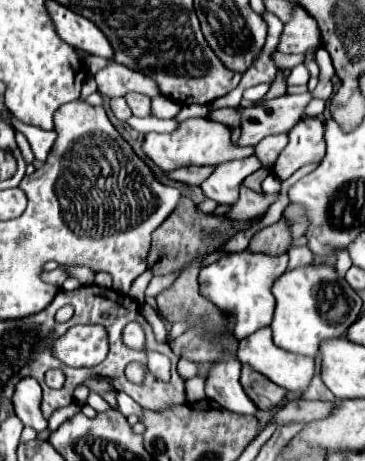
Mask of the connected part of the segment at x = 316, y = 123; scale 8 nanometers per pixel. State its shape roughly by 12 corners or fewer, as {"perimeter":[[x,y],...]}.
{"perimeter":[[301,118],[289,130],[273,174],[287,180],[325,156],[325,124]]}

